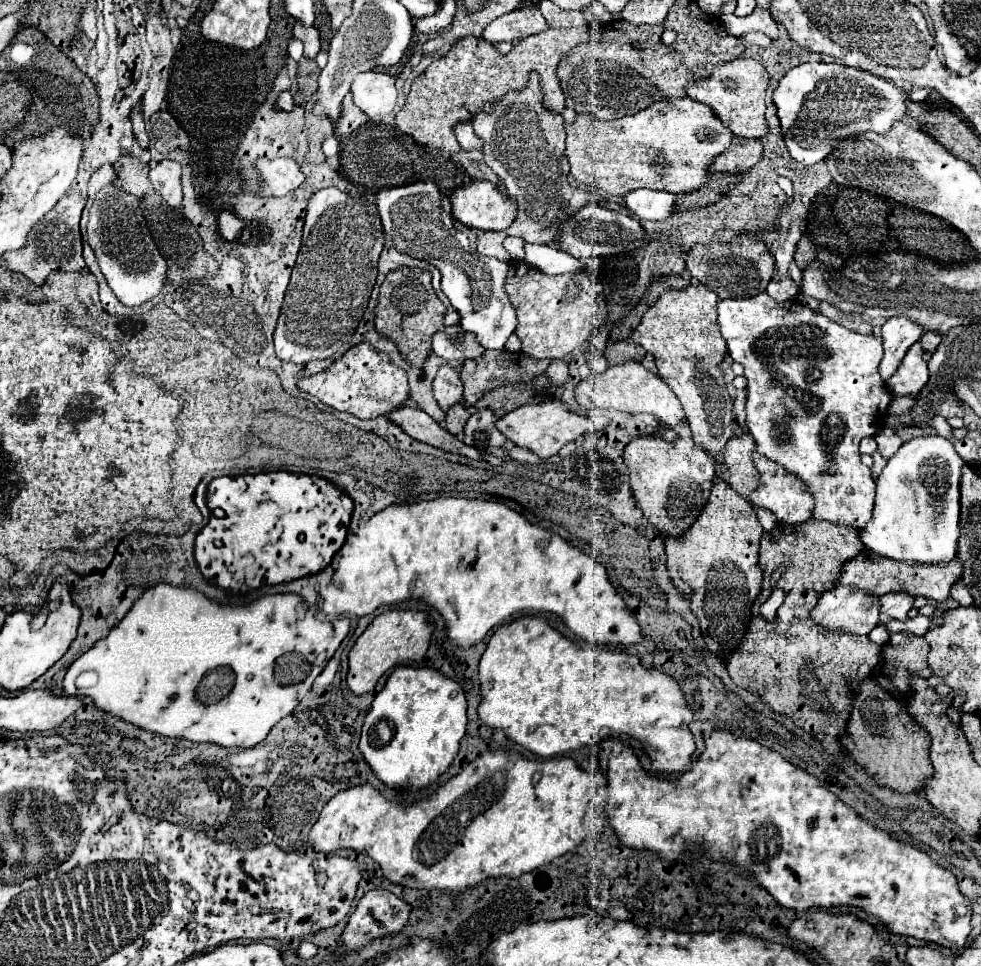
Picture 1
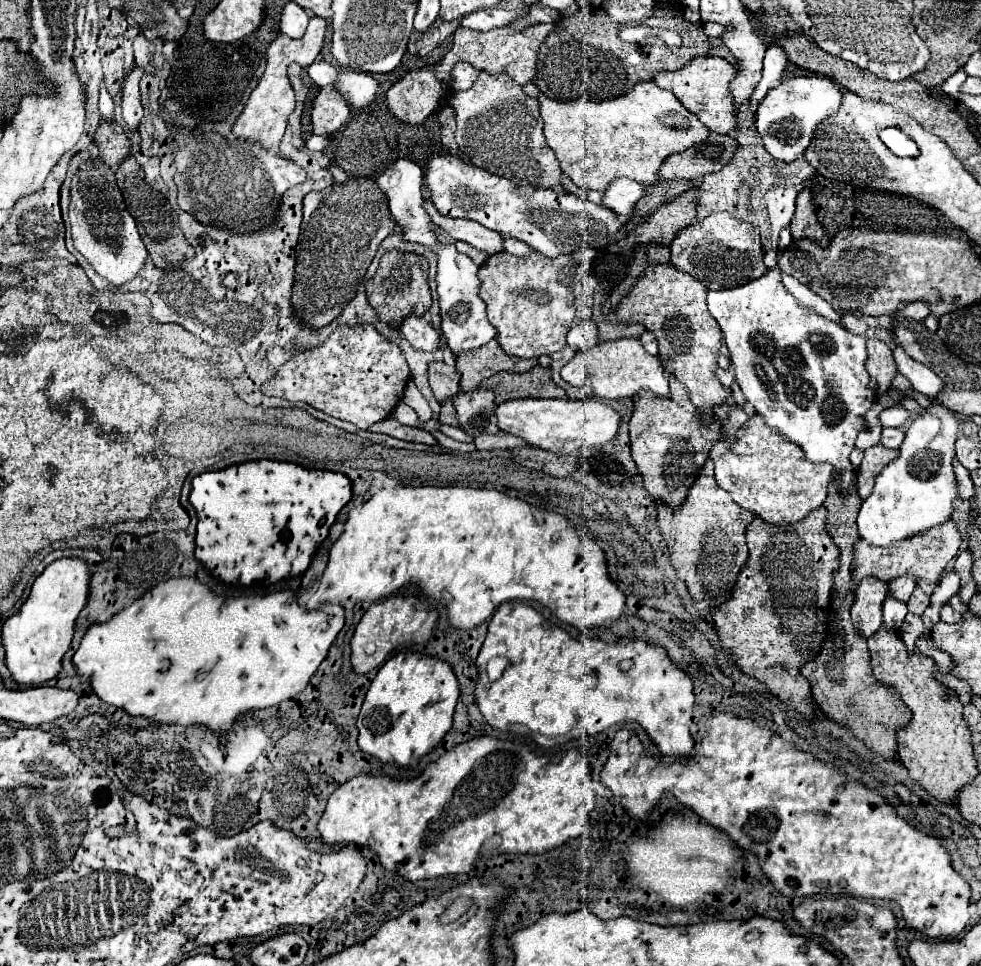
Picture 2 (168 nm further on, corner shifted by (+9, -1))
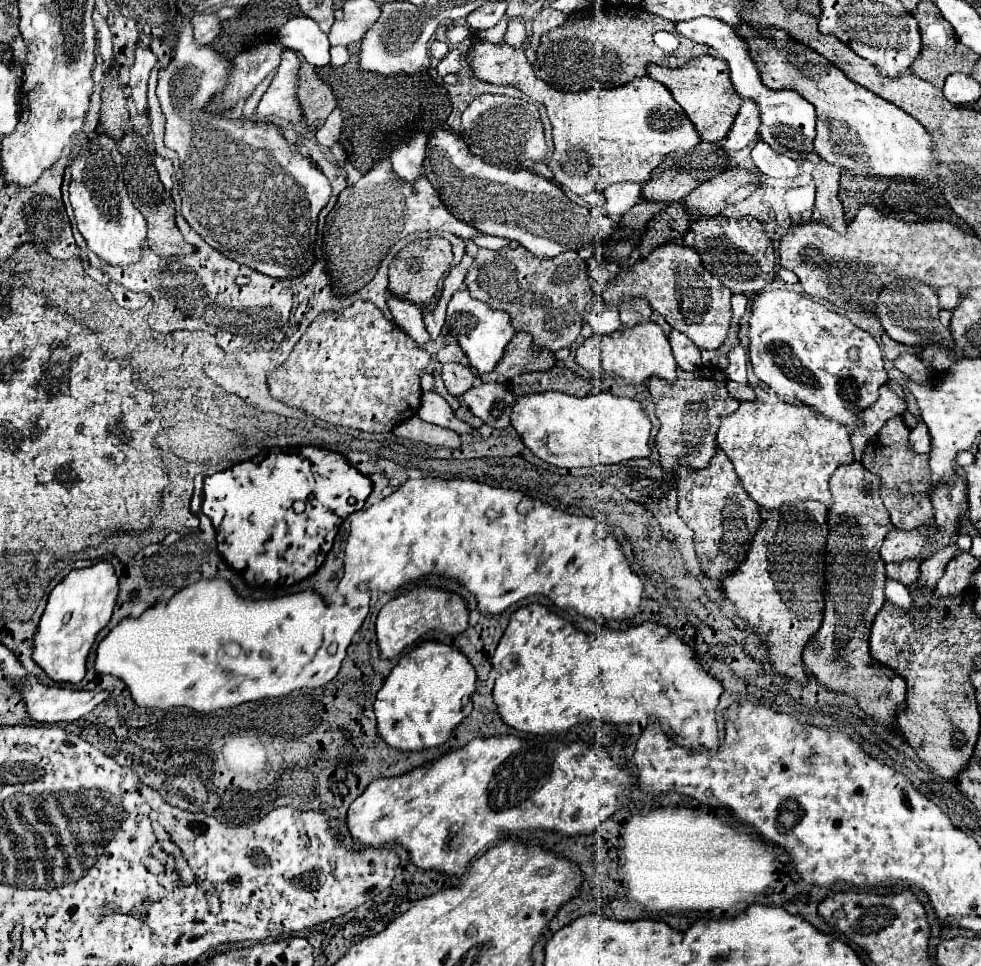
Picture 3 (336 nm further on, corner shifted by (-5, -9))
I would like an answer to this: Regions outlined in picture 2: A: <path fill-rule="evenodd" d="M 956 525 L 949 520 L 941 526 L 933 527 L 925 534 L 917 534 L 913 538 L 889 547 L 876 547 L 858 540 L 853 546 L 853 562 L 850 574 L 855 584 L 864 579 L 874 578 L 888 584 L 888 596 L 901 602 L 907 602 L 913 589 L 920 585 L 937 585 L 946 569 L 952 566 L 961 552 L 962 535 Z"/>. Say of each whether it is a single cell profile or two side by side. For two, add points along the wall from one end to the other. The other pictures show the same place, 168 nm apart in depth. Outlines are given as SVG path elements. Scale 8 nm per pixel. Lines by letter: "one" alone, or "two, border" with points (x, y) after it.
A: two, border (888, 584), (894, 578), (907, 575), (913, 579), (916, 585)

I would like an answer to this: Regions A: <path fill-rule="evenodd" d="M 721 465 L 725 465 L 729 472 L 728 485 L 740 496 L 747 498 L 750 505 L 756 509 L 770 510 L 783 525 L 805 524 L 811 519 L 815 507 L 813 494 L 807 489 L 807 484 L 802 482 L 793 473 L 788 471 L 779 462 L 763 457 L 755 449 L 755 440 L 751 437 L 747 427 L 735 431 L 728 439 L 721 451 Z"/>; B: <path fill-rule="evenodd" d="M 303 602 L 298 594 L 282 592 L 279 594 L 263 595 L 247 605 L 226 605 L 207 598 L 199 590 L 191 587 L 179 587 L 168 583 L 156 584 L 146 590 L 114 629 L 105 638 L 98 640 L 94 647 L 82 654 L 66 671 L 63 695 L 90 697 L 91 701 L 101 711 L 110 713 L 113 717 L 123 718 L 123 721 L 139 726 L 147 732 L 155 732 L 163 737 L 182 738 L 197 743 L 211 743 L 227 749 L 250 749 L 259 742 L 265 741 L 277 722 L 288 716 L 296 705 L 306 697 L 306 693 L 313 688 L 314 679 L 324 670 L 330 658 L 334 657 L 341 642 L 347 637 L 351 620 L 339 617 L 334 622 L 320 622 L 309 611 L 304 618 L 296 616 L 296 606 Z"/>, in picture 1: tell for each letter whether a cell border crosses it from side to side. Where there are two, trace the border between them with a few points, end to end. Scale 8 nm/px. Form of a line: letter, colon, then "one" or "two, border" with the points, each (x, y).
A: two, border (755, 449), (751, 453), (751, 459), (759, 474), (759, 483), (745, 497)
B: one

